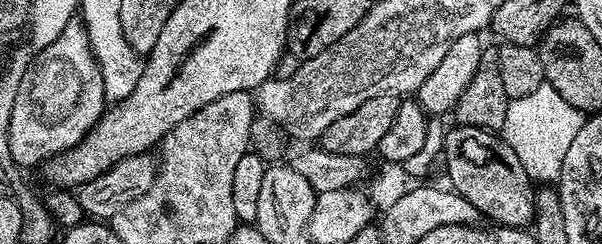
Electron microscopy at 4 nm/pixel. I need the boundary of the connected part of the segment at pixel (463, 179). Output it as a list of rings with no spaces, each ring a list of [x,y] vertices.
[[[453,125],[445,132],[443,159],[449,174],[448,186],[475,205],[478,216],[498,227],[528,228],[535,213],[535,183],[530,179],[519,157],[500,134]]]

